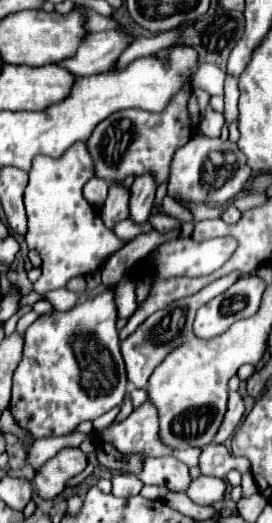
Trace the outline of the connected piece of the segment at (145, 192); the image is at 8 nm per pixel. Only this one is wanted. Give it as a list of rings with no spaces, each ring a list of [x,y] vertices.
[[[141,176],[133,182],[129,198],[129,218],[135,224],[145,224],[149,220],[155,190],[157,188],[153,188],[153,180],[149,180],[149,176]]]

